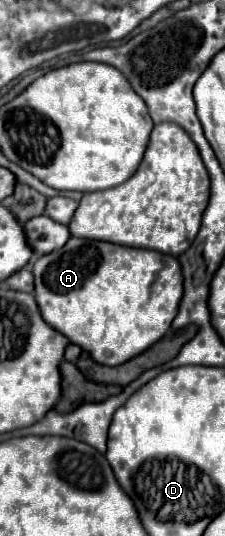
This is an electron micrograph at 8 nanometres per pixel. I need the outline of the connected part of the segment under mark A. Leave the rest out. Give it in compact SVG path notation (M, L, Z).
M69 238L63 248L37 258L31 272L35 276L33 296L43 320L105 366L119 366L153 346L169 330L183 294L181 266L175 256L97 240Z

